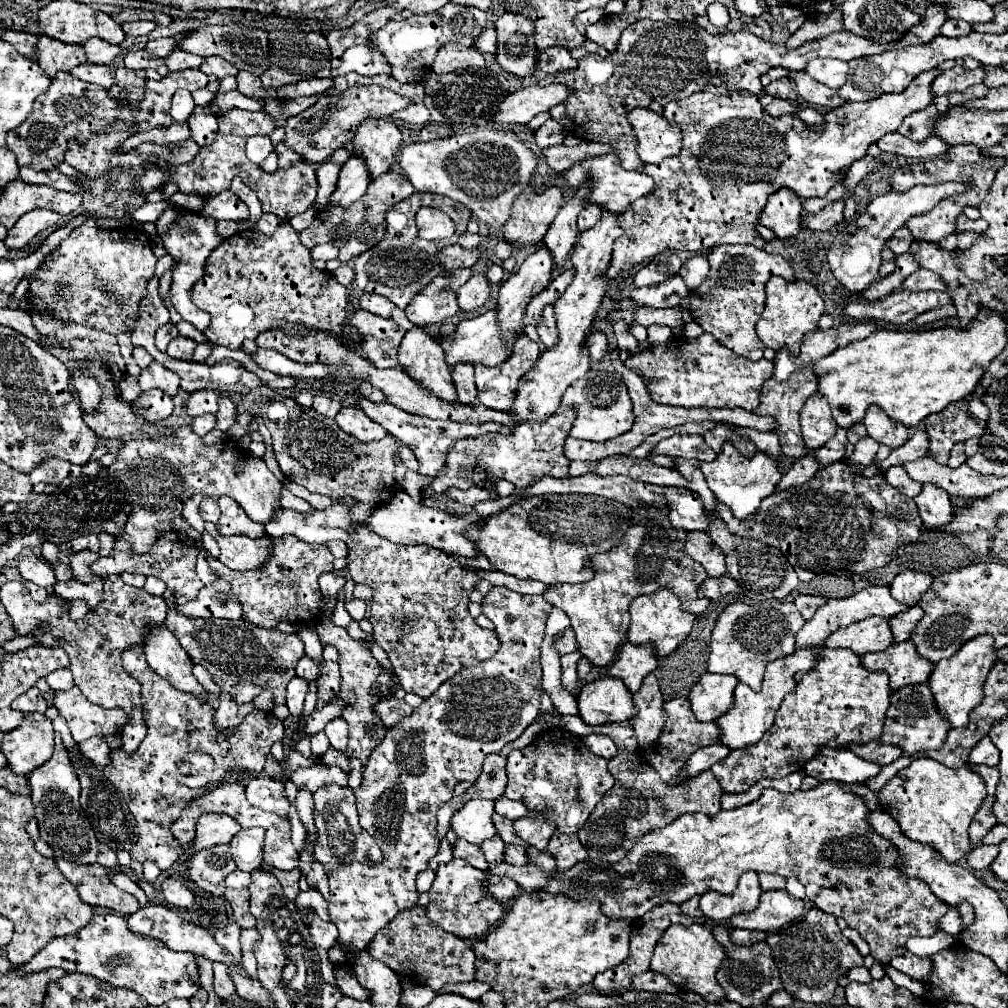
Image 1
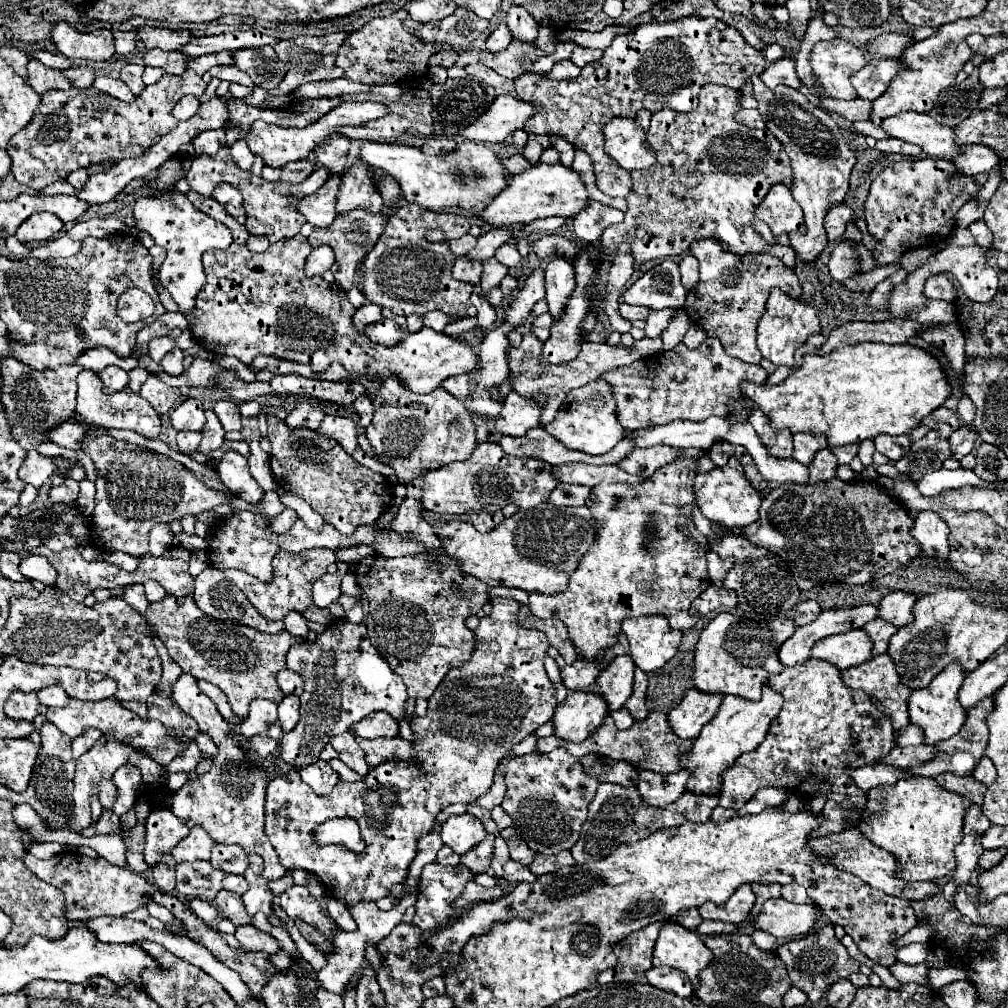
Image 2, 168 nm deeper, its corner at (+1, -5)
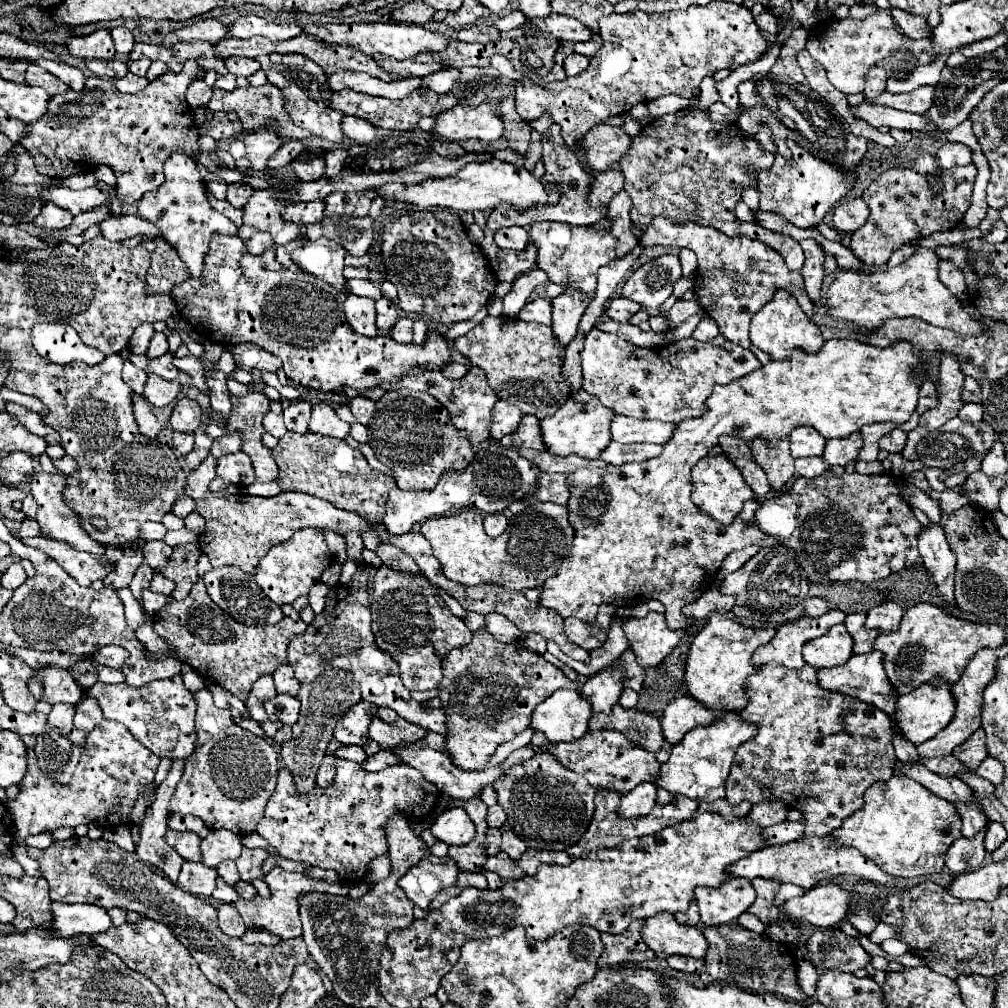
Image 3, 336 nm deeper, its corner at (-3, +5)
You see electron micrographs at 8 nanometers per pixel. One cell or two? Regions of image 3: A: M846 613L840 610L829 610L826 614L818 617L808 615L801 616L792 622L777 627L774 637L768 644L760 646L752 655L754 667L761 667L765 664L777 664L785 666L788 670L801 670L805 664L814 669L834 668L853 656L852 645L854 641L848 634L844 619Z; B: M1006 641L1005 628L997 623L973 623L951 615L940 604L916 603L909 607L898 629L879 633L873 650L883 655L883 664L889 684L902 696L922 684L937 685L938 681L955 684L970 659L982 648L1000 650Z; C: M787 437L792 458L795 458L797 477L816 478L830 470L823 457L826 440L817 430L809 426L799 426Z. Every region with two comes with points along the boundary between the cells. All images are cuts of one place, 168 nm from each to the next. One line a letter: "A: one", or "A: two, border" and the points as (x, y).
A: two, border (842, 623), (835, 623), (825, 633), (812, 638), (802, 647), (801, 655), (805, 663)
B: one
C: two, border (822, 456), (805, 456), (795, 459)

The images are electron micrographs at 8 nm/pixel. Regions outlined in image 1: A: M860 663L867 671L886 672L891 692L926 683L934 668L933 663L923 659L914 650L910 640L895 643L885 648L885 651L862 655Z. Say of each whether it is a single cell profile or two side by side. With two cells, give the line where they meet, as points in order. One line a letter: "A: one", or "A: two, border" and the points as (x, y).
A: one

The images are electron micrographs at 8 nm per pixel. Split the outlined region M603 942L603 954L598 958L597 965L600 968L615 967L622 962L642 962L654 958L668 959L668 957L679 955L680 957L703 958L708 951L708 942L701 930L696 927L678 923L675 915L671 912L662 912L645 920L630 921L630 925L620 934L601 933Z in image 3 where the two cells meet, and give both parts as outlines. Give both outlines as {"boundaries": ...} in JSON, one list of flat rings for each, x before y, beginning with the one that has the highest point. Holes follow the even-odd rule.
{"boundaries":[[[671,912,658,913,645,919,640,934,649,950,661,959,675,955,698,959,708,951,704,933,696,927,678,923]],[[645,920,630,921,630,925,620,934,601,933,603,954,598,958,600,968,615,967,622,962,642,962,657,958,649,950,640,934]]]}

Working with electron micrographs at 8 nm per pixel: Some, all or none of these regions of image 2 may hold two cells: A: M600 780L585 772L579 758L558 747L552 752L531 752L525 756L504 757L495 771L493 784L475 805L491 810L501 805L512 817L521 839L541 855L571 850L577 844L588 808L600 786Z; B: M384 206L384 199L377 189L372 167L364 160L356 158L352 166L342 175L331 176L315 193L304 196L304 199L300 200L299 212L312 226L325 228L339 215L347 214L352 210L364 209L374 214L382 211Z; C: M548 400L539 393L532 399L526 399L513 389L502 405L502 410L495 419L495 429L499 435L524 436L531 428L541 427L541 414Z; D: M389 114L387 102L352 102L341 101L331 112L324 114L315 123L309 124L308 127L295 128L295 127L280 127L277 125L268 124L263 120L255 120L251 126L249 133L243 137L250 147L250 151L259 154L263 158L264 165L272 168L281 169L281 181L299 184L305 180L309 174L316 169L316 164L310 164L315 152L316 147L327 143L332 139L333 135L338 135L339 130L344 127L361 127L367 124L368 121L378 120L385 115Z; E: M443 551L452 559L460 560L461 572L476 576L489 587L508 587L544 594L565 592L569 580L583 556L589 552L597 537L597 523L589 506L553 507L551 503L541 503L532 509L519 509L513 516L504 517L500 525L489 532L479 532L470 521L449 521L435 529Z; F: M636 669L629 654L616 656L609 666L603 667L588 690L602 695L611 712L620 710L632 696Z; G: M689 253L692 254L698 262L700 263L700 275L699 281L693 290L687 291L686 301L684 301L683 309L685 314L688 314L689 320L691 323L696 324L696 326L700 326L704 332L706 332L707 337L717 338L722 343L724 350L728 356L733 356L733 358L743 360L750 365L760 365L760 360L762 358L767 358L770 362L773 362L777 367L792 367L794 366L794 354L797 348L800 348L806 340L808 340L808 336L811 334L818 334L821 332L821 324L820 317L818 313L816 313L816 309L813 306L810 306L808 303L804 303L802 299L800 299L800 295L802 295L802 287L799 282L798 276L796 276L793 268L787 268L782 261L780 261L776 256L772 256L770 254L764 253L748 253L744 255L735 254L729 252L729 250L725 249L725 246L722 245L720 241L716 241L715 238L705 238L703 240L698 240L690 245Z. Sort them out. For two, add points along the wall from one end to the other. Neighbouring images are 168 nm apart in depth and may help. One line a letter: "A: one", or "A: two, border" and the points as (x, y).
A: two, border (510, 757), (504, 772), (506, 789), (500, 802), (501, 804)
B: two, border (341, 175), (335, 203), (335, 209), (339, 214)
C: one
D: two, border (309, 159), (304, 158), (290, 161), (281, 169)
E: one
F: one
G: two, border (799, 299), (792, 298), (776, 286), (768, 294), (755, 336), (757, 350), (763, 357)

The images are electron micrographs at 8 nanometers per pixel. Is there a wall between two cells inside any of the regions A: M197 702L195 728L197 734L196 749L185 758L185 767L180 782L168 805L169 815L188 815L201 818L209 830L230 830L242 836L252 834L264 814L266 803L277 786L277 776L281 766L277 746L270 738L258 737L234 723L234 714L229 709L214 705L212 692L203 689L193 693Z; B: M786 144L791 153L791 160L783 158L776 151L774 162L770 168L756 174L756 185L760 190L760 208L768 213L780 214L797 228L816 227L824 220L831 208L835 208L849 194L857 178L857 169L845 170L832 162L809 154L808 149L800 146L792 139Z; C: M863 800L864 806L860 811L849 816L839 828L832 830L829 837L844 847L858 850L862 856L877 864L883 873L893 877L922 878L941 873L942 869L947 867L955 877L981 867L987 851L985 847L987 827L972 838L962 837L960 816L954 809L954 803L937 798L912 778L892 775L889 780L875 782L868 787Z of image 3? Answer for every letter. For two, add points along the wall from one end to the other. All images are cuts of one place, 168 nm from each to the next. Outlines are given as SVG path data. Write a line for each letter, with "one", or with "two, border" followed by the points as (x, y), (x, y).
A: one
B: one
C: two, border (961, 837), (958, 837), (947, 848), (944, 857), (945, 866)

